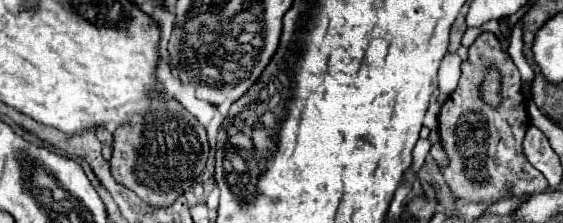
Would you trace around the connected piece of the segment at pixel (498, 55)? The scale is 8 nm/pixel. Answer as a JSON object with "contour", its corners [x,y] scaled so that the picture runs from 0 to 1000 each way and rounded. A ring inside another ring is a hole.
{"contour":[[[854,143],[847,179],[833,206],[833,251],[819,287],[819,359],[812,404],[794,439],[780,502],[780,601],[783,601],[783,646],[798,700],[794,744],[780,744],[780,771],[787,780],[794,834],[801,843],[801,870],[808,888],[822,888],[833,906],[861,906],[861,915],[879,915],[897,888],[925,888],[940,879],[950,861],[968,861],[972,852],[972,798],[936,717],[929,691],[929,619],[940,574],[940,511],[933,475],[933,430],[925,413],[925,332],[918,296],[911,287],[904,233],[890,215],[886,170],[876,143]],[[876,287],[890,305],[893,341],[893,457],[883,484],[865,475],[854,430],[851,430],[851,377],[858,368],[865,332],[865,296]]]}

